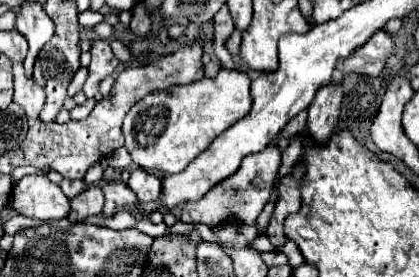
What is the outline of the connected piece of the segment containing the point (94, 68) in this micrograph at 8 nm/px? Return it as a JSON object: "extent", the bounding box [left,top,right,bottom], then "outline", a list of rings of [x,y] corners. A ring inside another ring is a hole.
{"extent":[83,39,121,99],"outline":[[[97,39],[91,43],[91,63],[89,63],[89,77],[83,85],[83,93],[87,99],[93,99],[99,91],[99,83],[109,77],[115,75],[117,69],[121,67],[121,61],[113,55],[109,41],[105,39]]]}

